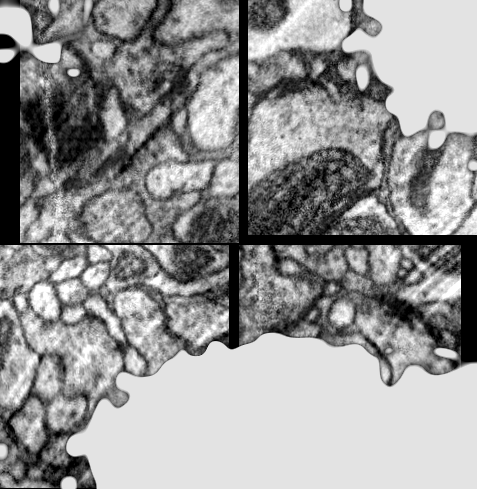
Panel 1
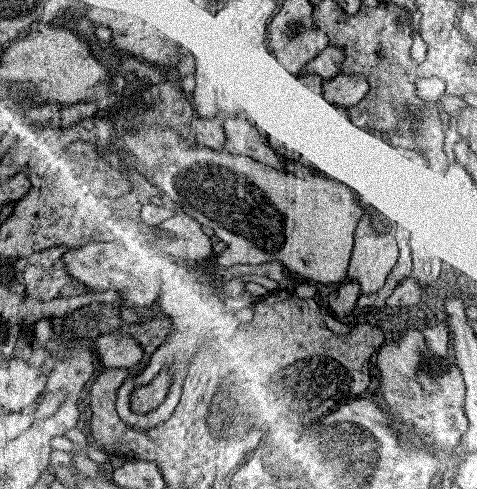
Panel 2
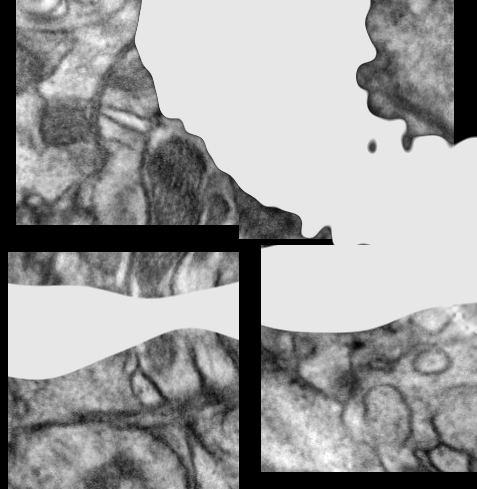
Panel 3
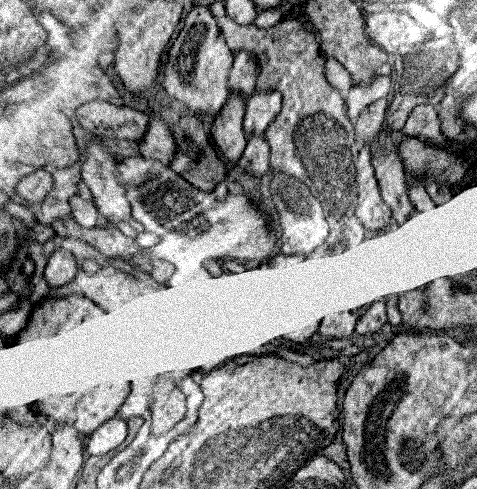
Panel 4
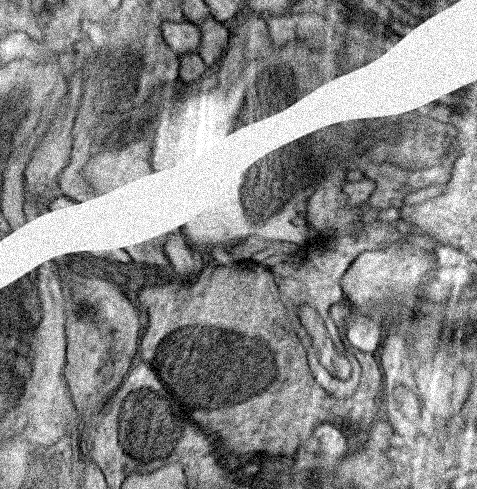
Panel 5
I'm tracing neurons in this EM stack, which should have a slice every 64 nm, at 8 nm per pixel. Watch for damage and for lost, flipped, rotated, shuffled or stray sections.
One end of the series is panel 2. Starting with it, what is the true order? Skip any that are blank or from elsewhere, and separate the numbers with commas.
2, 5, 1, 4, 3

